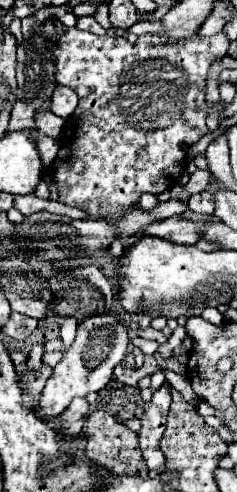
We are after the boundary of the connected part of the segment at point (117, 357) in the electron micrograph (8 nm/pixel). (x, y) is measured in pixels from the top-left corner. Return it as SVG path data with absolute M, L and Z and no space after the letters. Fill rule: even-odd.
M105 313L105 315L99 315L99 317L89 317L89 319L85 319L83 323L79 323L79 325L77 325L77 337L75 337L73 345L63 353L63 359L55 365L55 369L53 369L51 377L47 379L47 385L45 385L41 393L41 419L47 422L51 417L61 415L61 413L69 407L69 403L71 403L75 397L85 397L87 393L105 389L107 383L109 383L111 377L113 377L115 365L119 365L119 363L123 361L123 357L125 357L125 353L127 353L127 345L129 345L127 325L125 325L125 323L117 323L117 313Z

